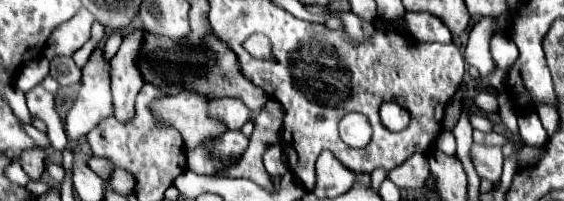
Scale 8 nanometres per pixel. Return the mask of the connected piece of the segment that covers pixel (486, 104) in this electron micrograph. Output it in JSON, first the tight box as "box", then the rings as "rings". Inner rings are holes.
{"box":[473,92,499,114],"rings":[[[479,92],[475,98],[473,98],[475,106],[481,108],[483,112],[491,114],[491,112],[497,112],[499,110],[499,102],[497,102],[497,96],[493,92]]]}

